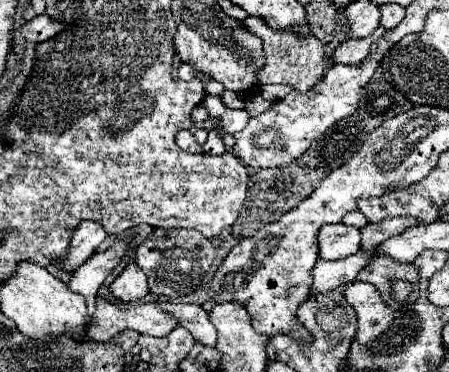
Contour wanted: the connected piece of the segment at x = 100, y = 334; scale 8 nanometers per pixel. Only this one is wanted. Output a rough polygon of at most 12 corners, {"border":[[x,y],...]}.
{"border":[[96,299],[86,339],[112,341],[126,329],[163,337],[177,321],[154,303]]}

